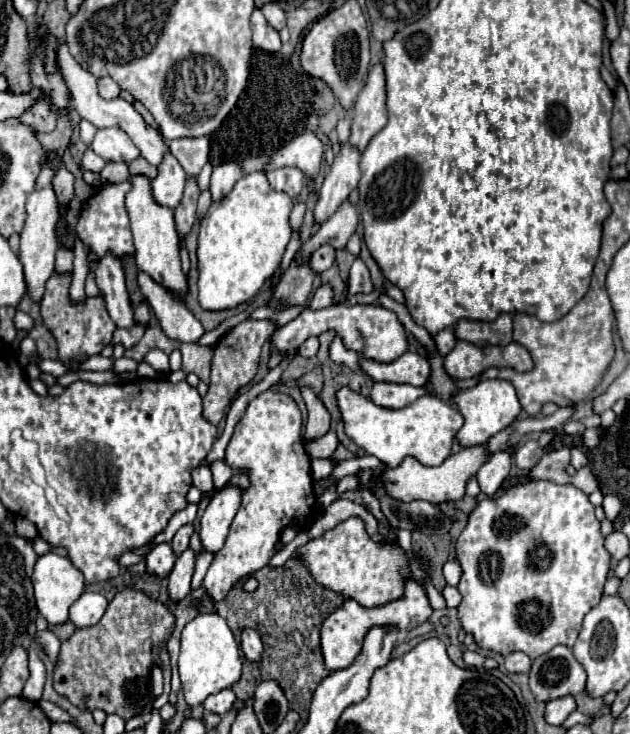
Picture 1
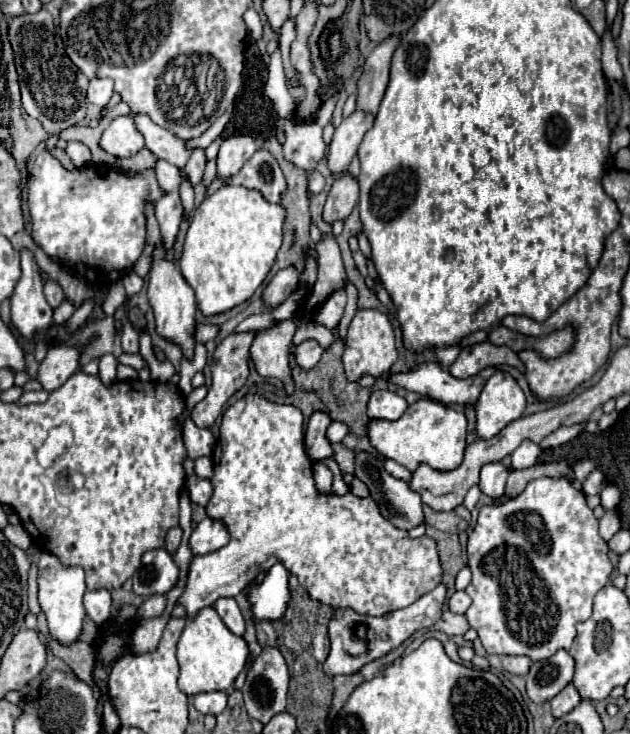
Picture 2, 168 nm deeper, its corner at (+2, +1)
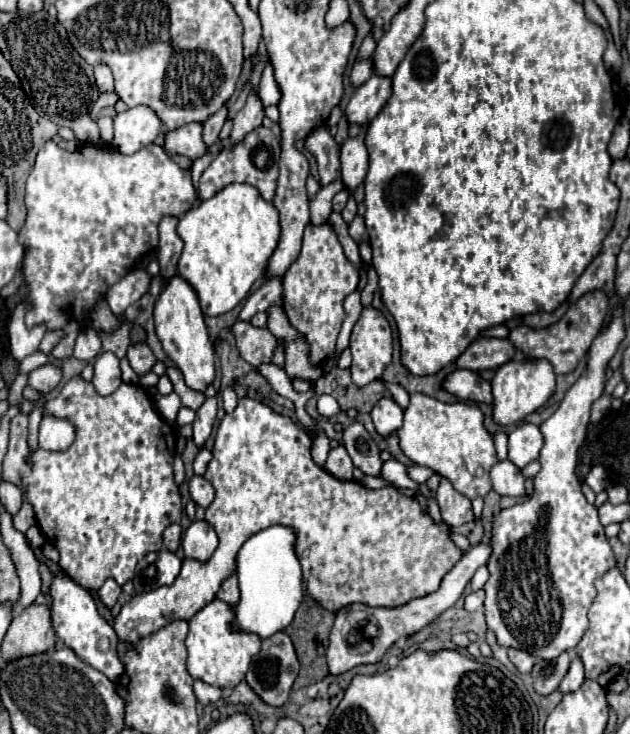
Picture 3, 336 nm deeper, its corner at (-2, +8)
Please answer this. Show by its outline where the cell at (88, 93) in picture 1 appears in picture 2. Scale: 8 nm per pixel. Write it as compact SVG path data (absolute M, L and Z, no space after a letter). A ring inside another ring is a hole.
M129 114L135 122L135 128L141 132L141 136L145 138L145 148L151 150L157 158L167 160L169 164L175 164L179 168L185 166L185 162L189 160L191 152L185 148L185 140L173 136L169 130L157 126L151 122L149 116L145 114Z

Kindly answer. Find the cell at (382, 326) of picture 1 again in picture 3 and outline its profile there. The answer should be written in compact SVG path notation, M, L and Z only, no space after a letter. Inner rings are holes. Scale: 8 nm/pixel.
M367 307L363 309L359 321L351 331L351 373L353 383L363 387L379 379L385 367L391 363L393 353L393 335L387 319L381 311Z

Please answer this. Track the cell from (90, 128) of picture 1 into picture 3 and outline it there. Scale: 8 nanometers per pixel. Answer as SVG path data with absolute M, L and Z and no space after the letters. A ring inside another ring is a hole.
M99 117L97 125L101 131L101 141L109 145L113 141L113 119L111 117Z

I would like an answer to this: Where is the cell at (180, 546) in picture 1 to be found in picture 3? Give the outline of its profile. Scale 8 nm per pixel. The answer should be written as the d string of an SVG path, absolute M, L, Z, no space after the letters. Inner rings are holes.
M169 525L165 531L163 531L163 545L175 553L181 545L181 527L179 525Z

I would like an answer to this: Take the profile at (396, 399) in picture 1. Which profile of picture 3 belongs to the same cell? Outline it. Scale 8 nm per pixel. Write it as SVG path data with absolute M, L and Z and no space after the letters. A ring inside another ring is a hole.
M381 399L373 407L371 417L373 417L373 425L375 425L377 433L383 439L387 439L389 435L397 433L399 427L403 425L403 411L401 411L401 407L393 399Z

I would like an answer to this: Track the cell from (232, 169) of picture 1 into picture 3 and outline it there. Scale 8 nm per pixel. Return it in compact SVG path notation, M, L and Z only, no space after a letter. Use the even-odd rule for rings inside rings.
M253 89L253 91L249 93L243 109L241 109L241 111L235 115L235 119L233 119L231 141L237 143L237 141L241 141L249 131L257 129L257 127L261 125L263 117L265 117L265 115L263 115L263 103L261 103L257 91Z

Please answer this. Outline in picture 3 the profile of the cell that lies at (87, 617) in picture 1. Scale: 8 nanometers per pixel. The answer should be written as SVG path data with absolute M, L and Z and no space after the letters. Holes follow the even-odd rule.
M107 579L107 581L103 583L103 587L99 589L99 597L101 597L101 601L103 601L107 607L113 607L113 605L115 605L119 593L121 593L121 587L119 587L113 579Z

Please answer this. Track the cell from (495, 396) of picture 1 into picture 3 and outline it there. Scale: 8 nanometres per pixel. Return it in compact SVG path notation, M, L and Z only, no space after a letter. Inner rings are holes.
M511 359L495 371L493 387L493 417L499 425L517 425L525 415L541 409L555 393L555 373L545 359Z

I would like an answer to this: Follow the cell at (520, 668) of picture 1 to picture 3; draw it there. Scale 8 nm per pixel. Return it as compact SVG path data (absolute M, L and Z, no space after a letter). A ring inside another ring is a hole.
M509 649L509 659L517 667L519 673L531 673L531 669L535 665L535 657L529 655L527 651L519 651L519 649Z

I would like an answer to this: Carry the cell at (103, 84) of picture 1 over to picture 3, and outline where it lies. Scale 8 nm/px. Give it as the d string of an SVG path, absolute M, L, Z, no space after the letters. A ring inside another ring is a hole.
M107 65L95 67L95 79L97 79L97 87L101 93L113 91L113 75L111 75L111 69Z

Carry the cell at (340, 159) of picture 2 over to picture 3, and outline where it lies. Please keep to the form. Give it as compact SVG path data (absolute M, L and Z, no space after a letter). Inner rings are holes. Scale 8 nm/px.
M371 75L369 81L359 85L347 105L349 123L367 125L391 97L391 77Z

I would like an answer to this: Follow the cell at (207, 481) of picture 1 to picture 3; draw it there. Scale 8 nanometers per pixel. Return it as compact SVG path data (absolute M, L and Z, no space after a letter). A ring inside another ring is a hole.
M193 475L193 477L189 479L189 493L191 493L193 501L195 501L199 507L203 507L203 509L207 509L207 507L211 505L213 497L215 497L213 485L211 485L205 477L201 477L201 475Z

